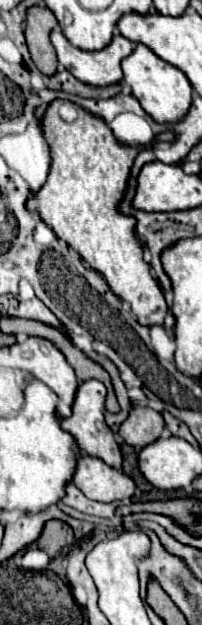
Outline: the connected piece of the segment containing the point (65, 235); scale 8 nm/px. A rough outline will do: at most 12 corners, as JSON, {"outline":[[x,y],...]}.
{"outline":[[52,101],[46,183],[28,197],[142,325],[166,301],[118,213],[140,147]]}

